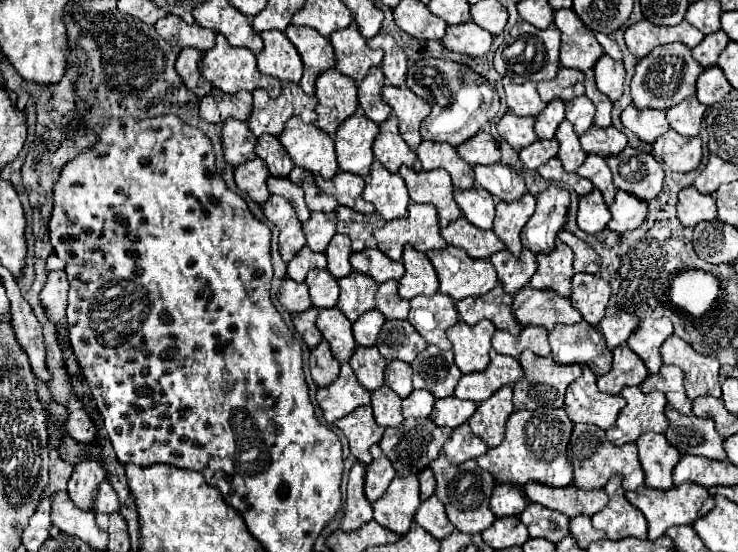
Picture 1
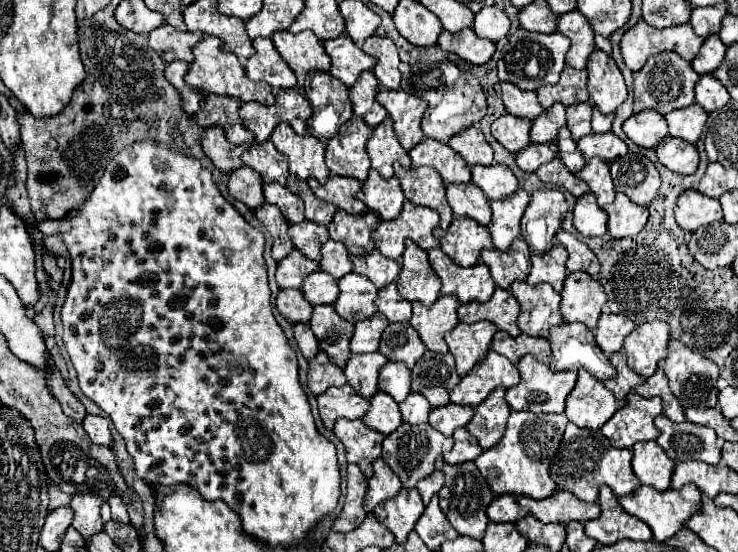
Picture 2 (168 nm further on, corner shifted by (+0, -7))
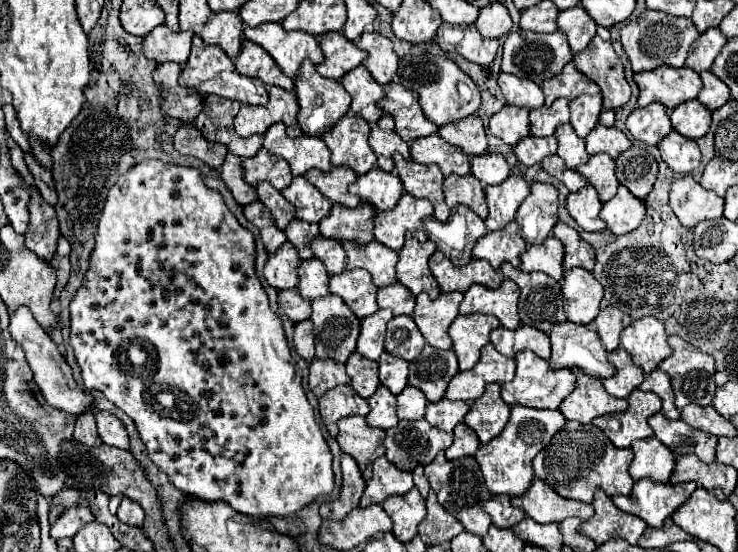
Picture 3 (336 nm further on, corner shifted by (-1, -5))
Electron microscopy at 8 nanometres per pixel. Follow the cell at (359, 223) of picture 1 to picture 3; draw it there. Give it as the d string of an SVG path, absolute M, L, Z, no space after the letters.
M361 201L353 209L335 203L329 215L319 223L319 231L321 235L339 239L339 241L349 239L349 241L369 243L375 239L373 237L373 217L375 217L375 209L365 201Z

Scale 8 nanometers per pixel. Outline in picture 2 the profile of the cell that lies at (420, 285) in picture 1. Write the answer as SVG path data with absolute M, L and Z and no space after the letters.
M406 241L402 255L402 271L396 281L398 293L406 301L420 301L426 307L440 297L440 277L428 263L428 255L412 241Z

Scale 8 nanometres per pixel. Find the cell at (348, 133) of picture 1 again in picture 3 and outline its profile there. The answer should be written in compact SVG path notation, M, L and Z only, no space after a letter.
M357 115L341 117L325 135L323 141L331 151L331 163L351 167L363 175L377 163L373 149L369 147L369 123Z

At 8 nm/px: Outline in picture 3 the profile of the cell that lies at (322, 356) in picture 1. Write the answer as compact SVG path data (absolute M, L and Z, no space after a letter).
M313 359L309 367L309 389L315 397L321 397L337 385L347 385L349 375L345 365L335 363L333 359Z

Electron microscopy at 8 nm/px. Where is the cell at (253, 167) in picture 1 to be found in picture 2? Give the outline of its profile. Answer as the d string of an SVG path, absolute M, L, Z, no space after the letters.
M240 167L230 173L228 191L234 199L246 203L250 209L258 209L266 203L262 191L262 177L250 167Z

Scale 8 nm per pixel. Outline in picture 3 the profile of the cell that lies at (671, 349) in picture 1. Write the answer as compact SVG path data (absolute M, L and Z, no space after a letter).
M671 335L669 337L669 345L673 349L673 355L667 357L659 369L665 371L669 377L671 377L671 383L673 383L673 391L675 391L675 405L679 409L683 409L685 405L689 403L695 403L695 405L711 405L711 395L715 395L715 363L711 359L711 355L705 355L701 351L697 351L691 343L683 341L681 337L675 337Z

